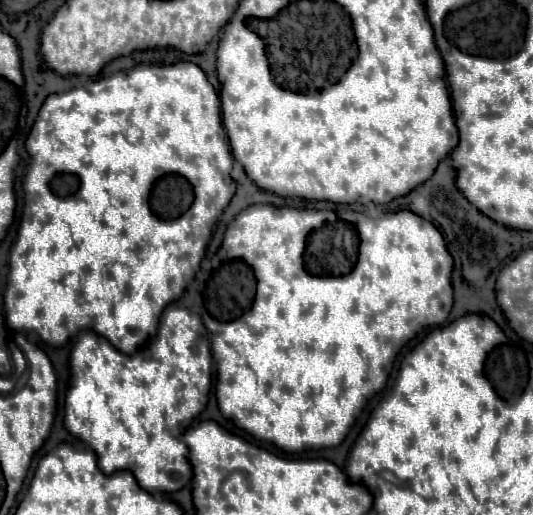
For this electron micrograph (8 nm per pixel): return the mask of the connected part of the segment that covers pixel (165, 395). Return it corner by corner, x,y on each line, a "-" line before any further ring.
184,307
164,309
158,332
151,344
152,357
126,355
112,347
108,339
94,331
83,332
70,355
72,383
65,400
66,429
86,441
98,455
98,465
104,473
128,469
146,491
174,493
186,487
192,479
192,467
186,459
188,447
184,433
192,419
206,407
212,383
212,353
208,329
200,315

